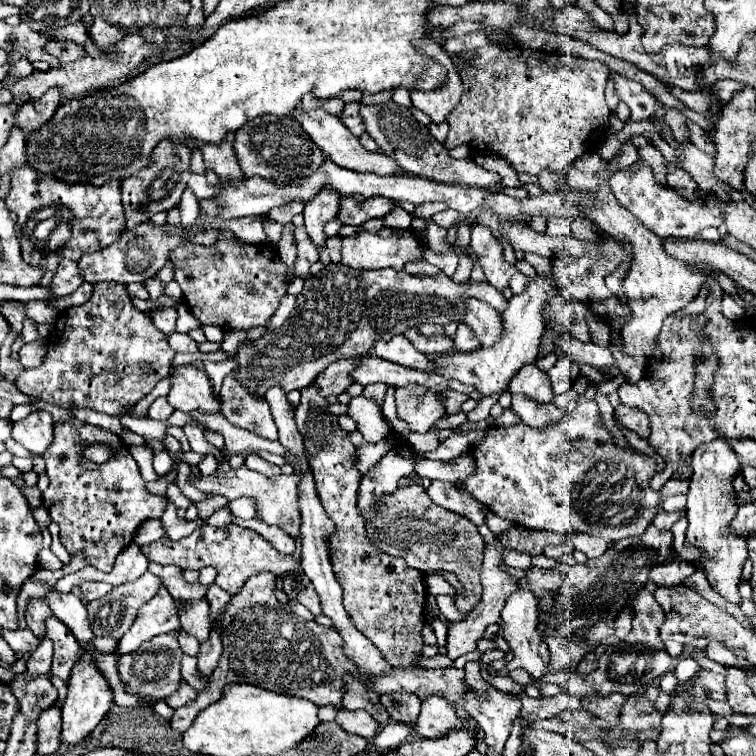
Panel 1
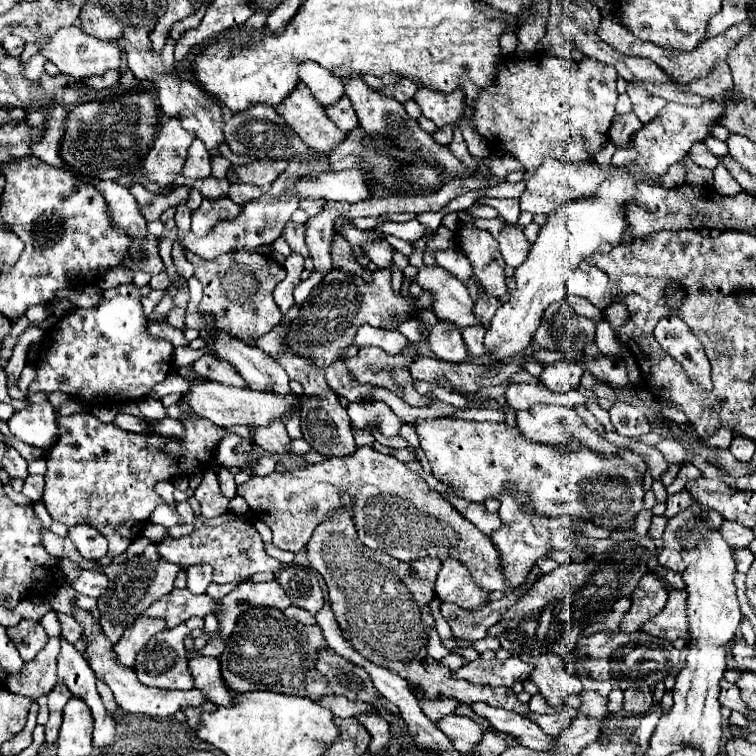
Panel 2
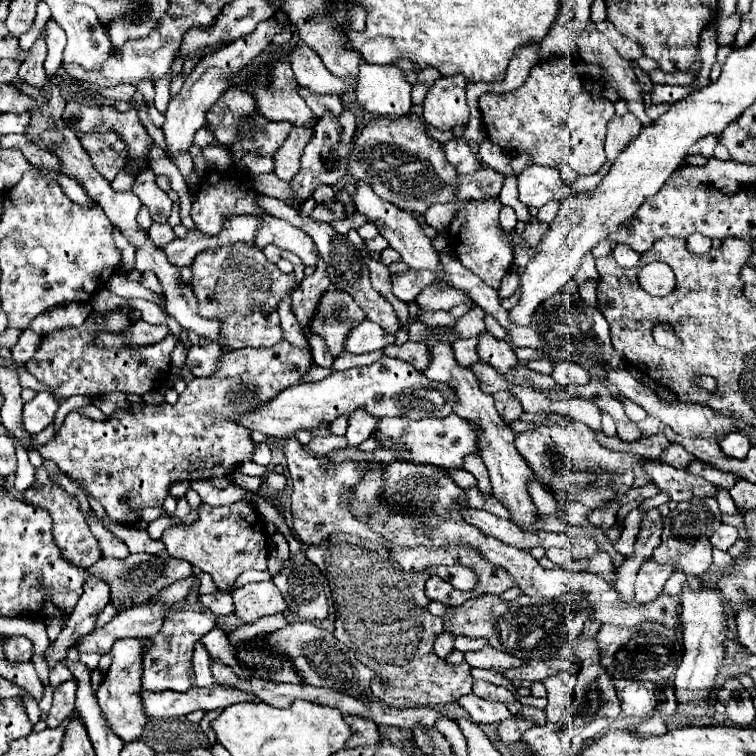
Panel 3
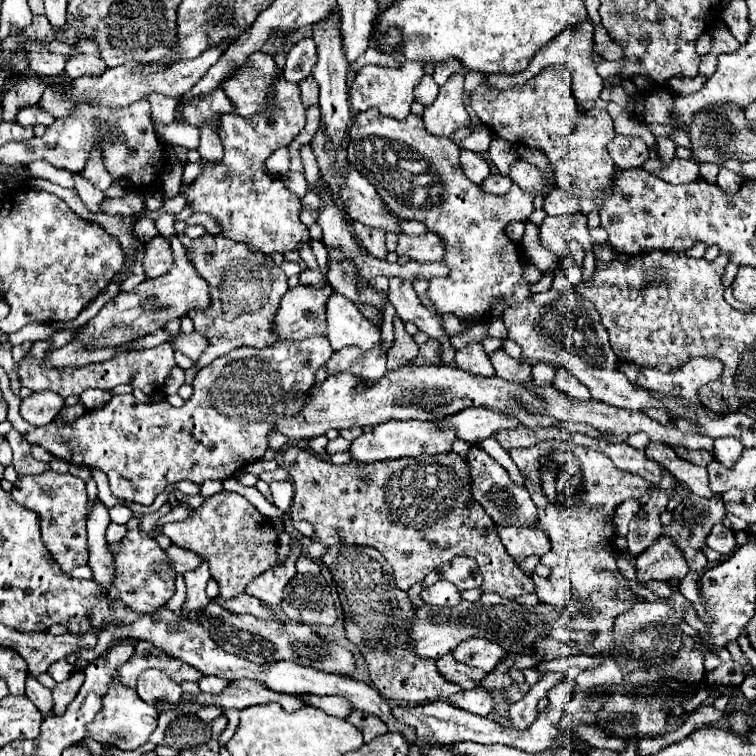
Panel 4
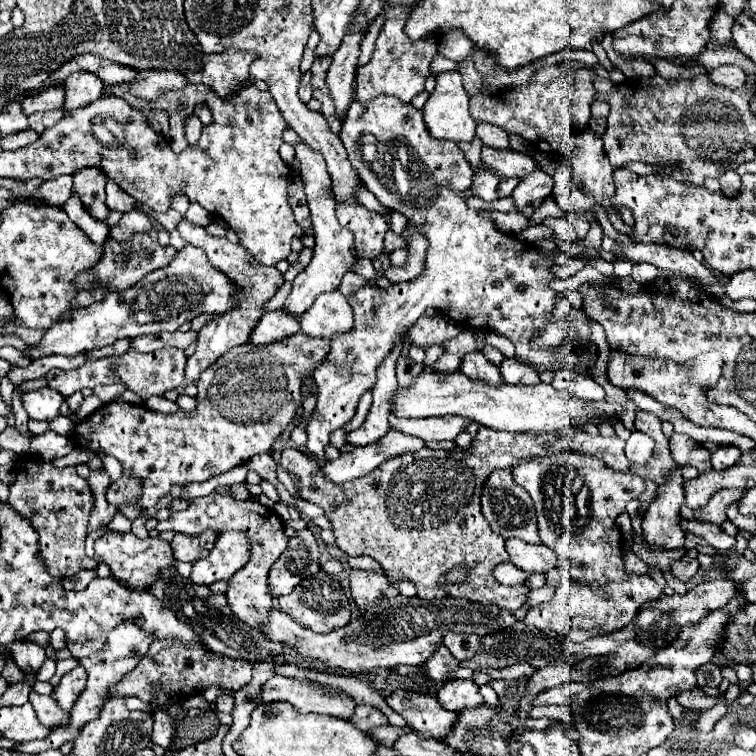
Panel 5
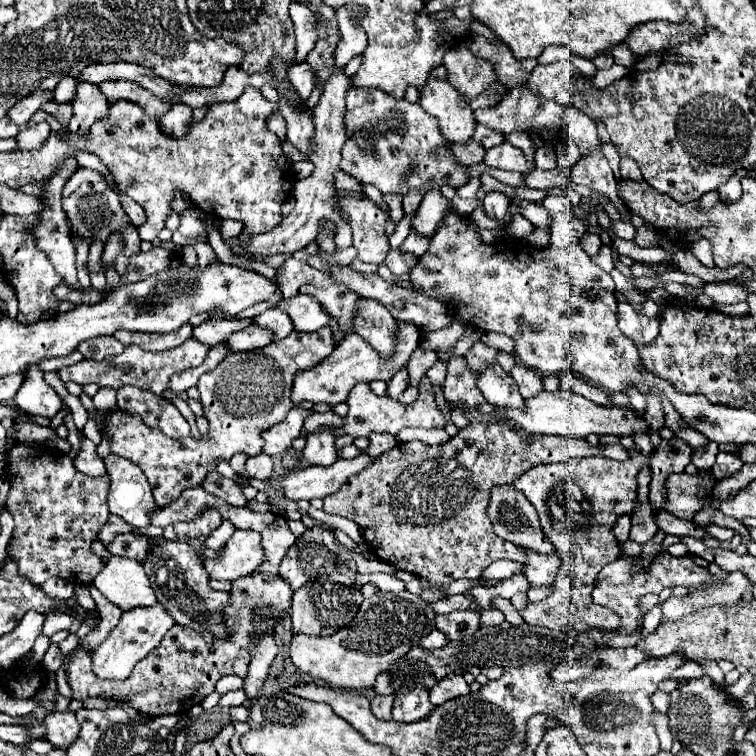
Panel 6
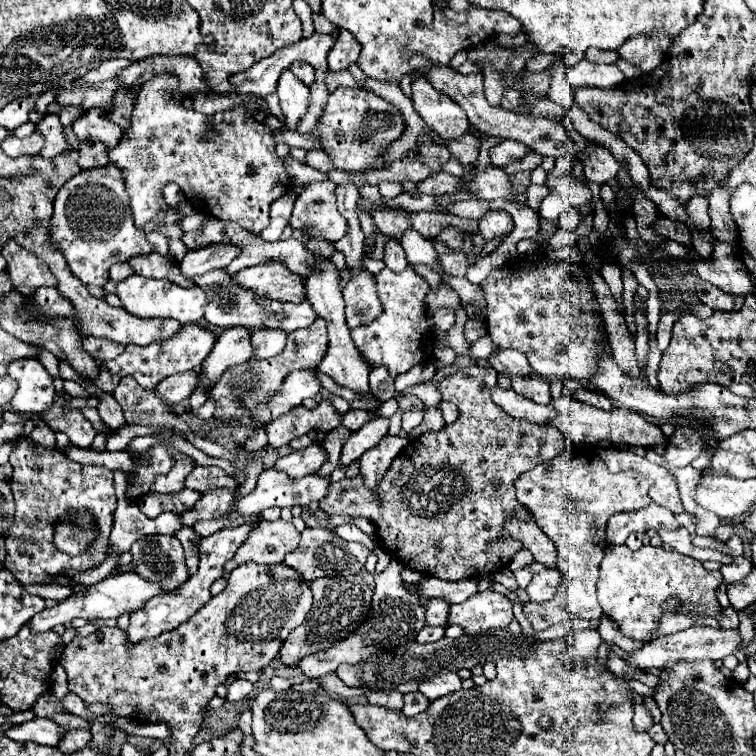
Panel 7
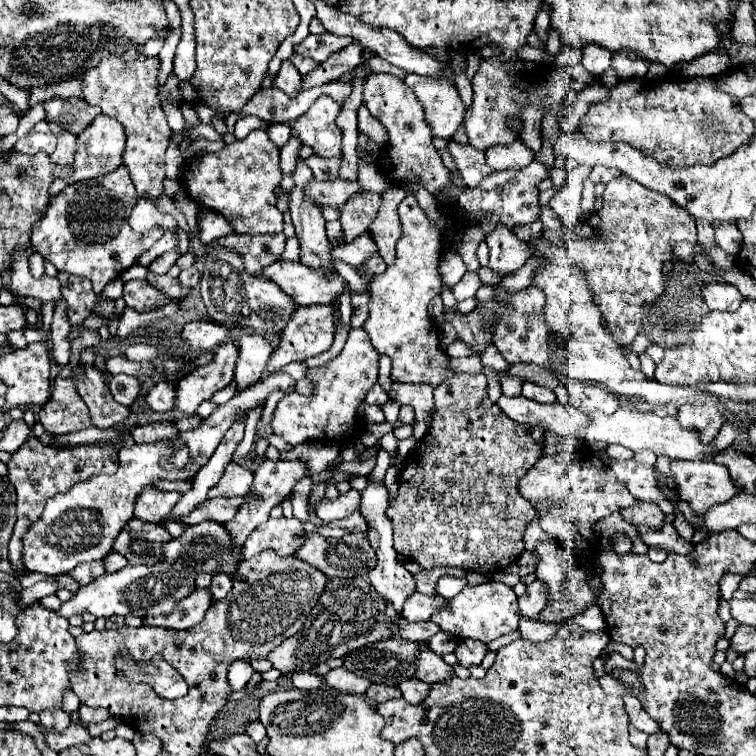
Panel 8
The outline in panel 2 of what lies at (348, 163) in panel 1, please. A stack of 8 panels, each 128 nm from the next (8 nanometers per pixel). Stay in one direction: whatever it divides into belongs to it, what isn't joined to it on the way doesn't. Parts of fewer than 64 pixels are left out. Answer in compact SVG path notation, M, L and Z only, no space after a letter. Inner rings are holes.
M304 82L296 84L296 88L276 106L276 112L316 152L330 152L346 138L312 98Z

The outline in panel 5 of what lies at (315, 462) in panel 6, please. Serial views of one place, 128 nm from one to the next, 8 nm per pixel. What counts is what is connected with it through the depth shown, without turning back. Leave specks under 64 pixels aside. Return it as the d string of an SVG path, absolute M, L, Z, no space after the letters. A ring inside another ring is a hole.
M378 96L376 100L366 102L366 104L354 100L348 110L348 116L342 124L340 138L342 138L342 144L344 144L356 172L358 172L360 182L384 206L388 206L390 210L400 210L404 216L408 216L410 224L418 226L426 234L430 246L426 252L424 272L416 280L394 284L390 288L384 288L384 292L374 290L368 284L368 280L364 280L362 276L358 276L354 272L344 274L338 292L342 292L352 306L354 326L352 326L352 330L348 330L344 334L332 336L332 350L330 350L328 360L346 362L346 364L350 364L350 368L348 370L328 368L328 364L322 364L316 370L316 384L320 384L320 396L318 396L316 408L310 414L308 424L306 424L308 454L324 458L324 448L330 446L330 434L338 428L344 428L344 424L352 420L352 416L356 414L356 406L358 406L360 396L376 384L376 364L380 364L380 360L384 360L384 356L392 350L396 336L400 332L406 332L426 312L426 308L436 308L438 312L442 312L446 318L450 318L458 326L470 326L470 328L478 328L478 330L494 330L494 332L508 336L512 340L512 344L516 346L516 358L520 362L530 364L530 366L546 368L552 372L556 372L568 364L578 366L588 372L594 368L594 364L582 364L584 360L578 358L578 352L574 352L572 356L570 354L564 356L558 348L532 348L532 340L546 328L548 322L552 322L552 310L554 310L556 302L562 298L562 292L556 292L550 288L550 282L556 280L556 276L552 274L554 262L548 256L540 254L534 246L528 246L526 242L520 242L518 238L514 238L510 234L502 234L490 220L480 216L480 210L470 210L466 206L466 200L460 198L456 192L470 188L474 172L456 142L438 140L438 138L430 136L426 122L424 122L424 116L422 116L422 110L416 110L412 104L404 104L396 96ZM376 148L380 148L378 170L372 164L372 156L366 154Z

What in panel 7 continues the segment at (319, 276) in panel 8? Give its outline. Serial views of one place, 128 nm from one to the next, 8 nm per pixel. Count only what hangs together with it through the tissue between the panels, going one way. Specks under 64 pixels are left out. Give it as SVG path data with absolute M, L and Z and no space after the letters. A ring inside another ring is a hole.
M258 264L252 268L244 268L234 274L236 284L244 284L268 298L300 302L306 300L306 284L304 278L290 272L284 264Z

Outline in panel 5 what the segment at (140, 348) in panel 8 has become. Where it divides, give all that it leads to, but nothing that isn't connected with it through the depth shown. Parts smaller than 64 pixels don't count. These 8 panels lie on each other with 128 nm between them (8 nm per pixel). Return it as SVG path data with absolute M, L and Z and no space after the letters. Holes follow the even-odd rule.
M162 348L152 354L142 354L138 350L128 350L122 356L110 356L110 358L100 358L100 360L88 360L84 366L76 370L60 370L54 368L48 372L48 386L62 396L70 396L82 386L94 388L98 384L124 384L128 390L138 394L142 400L148 400L150 396L164 396L164 392L178 388L184 382L184 366L188 362L188 356L184 350L178 348Z

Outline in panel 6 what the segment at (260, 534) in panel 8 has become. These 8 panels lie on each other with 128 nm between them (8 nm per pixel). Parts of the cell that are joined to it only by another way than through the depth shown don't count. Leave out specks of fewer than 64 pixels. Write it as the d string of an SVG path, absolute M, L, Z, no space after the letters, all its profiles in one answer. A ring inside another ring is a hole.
M236 530L234 536L224 546L220 560L206 560L204 568L206 568L210 578L232 582L232 580L236 580L236 576L246 576L248 572L254 572L264 560L266 560L266 556L264 556L264 548L262 548L260 532L256 532L256 530Z

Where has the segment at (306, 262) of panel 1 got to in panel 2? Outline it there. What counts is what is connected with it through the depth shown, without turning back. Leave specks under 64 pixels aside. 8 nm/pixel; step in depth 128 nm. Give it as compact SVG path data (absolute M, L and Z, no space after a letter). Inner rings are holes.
M288 222L282 230L282 238L290 244L292 252L308 258L308 248L306 248L306 242L304 242L304 232L306 232L306 226L304 224L296 224L296 222Z

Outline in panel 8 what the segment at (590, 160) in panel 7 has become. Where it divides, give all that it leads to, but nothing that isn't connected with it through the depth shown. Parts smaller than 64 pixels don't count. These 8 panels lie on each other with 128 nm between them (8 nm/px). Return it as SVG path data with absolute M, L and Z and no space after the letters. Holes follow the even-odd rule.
M594 166L592 168L592 174L590 174L590 180L594 182L594 184L608 184L612 178L618 178L620 176L620 172L616 170L612 170L612 168L606 168L606 166Z

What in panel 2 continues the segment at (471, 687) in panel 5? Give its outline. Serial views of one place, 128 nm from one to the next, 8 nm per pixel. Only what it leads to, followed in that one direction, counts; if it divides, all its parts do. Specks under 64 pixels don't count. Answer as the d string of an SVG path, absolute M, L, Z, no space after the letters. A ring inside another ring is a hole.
M472 702L470 704L472 712L478 718L484 718L492 728L508 732L512 736L516 736L516 740L528 748L534 750L544 750L544 748L552 748L552 740L548 734L544 734L540 730L540 726L536 726L532 720L528 720L526 716L520 716L516 712L504 710L504 708L496 708L490 706L486 702Z

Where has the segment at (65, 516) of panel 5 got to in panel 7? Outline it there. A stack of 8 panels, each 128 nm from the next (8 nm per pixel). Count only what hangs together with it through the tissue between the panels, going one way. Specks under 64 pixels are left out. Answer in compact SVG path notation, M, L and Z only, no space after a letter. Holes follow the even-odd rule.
M24 436L18 442L10 456L10 464L14 466L10 488L16 500L16 514L8 532L8 556L4 568L10 570L20 584L40 584L48 574L58 574L64 568L88 570L88 564L92 564L100 552L104 552L104 544L108 542L108 528L112 528L112 512L116 510L112 472L104 466L82 466L54 448L36 444L30 436ZM70 508L88 508L100 526L96 544L92 544L84 556L74 558L64 556L52 548L52 520L66 514Z

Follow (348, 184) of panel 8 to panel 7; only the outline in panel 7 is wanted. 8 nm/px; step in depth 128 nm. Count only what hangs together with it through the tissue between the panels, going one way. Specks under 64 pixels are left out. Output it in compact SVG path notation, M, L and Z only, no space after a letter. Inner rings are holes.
M330 180L310 182L304 186L296 196L290 226L298 230L312 226L312 236L324 240L338 240L346 234L346 220L336 208L334 184Z

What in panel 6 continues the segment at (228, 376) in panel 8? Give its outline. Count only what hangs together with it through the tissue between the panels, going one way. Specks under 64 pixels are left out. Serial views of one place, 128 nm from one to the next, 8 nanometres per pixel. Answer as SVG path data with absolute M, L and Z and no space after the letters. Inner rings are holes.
M250 324L248 328L234 332L234 334L226 340L226 346L228 346L228 352L230 352L230 354L264 348L264 346L268 346L268 344L270 344L268 332L264 332L262 328L256 328L256 324Z

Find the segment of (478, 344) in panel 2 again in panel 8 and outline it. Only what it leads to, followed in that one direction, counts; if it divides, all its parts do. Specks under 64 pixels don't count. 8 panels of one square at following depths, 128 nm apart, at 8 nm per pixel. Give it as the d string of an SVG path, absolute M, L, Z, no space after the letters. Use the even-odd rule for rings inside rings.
M524 382L522 384L522 396L530 398L534 402L544 402L544 404L554 404L556 402L556 394L544 386L538 386L534 382Z

